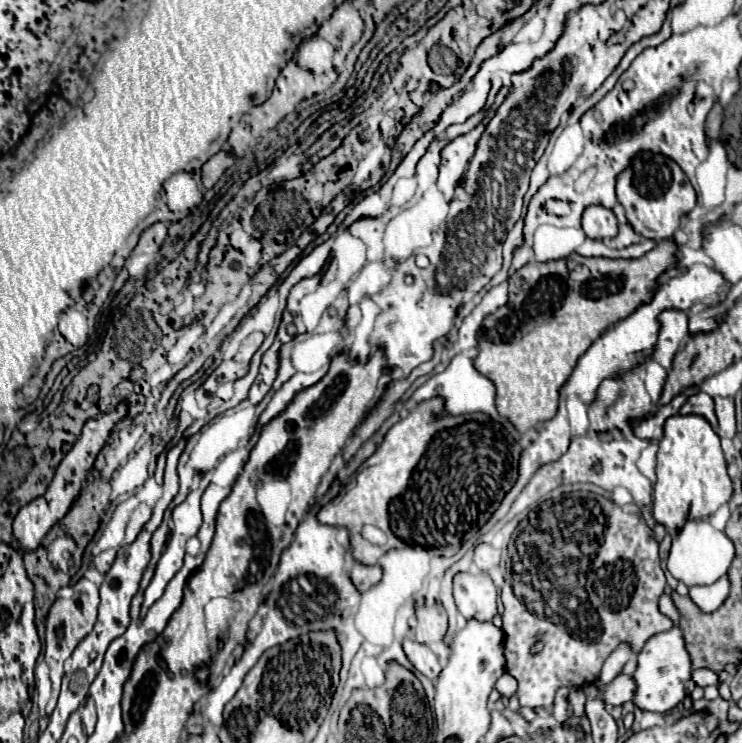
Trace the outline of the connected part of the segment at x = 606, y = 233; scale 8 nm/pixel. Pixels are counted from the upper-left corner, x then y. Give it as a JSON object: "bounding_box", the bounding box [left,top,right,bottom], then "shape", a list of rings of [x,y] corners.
{"bounding_box":[582,206,618,240],"shape":[[[588,206],[582,214],[582,230],[588,238],[610,240],[618,232],[618,220],[612,210],[604,206]]]}

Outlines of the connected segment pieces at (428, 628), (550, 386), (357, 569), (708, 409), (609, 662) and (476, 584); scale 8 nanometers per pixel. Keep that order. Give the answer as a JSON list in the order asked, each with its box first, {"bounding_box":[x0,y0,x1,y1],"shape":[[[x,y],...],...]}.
[{"bounding_box":[416,604,448,644],"shape":[[[442,604],[434,606],[418,606],[416,608],[416,640],[424,644],[432,644],[436,640],[442,640],[448,628],[446,610]]]},{"bounding_box":[474,240,676,432],"shape":[[[662,240],[636,260],[608,260],[586,258],[570,254],[568,258],[548,262],[528,262],[514,276],[508,278],[508,302],[496,312],[488,314],[476,332],[478,356],[474,368],[496,384],[496,410],[510,420],[518,432],[526,432],[536,422],[548,420],[558,408],[558,390],[572,374],[576,360],[588,346],[614,322],[626,318],[636,306],[648,302],[656,290],[656,278],[676,260],[676,242]]]},{"bounding_box":[350,564,382,592],"shape":[[[354,564],[350,570],[350,580],[356,586],[358,592],[370,590],[374,584],[378,584],[382,578],[380,566],[364,566],[364,564]]]},{"bounding_box":[680,390,718,428],"shape":[[[698,390],[692,396],[688,396],[684,406],[680,408],[680,414],[700,414],[700,416],[704,416],[712,424],[712,428],[718,426],[716,414],[714,414],[714,400],[706,392],[702,392],[702,390]]]},{"bounding_box":[598,642,632,684],"shape":[[[628,642],[618,644],[618,648],[606,658],[604,668],[602,668],[602,672],[600,672],[600,678],[598,678],[598,684],[604,684],[604,682],[610,682],[612,678],[616,678],[616,676],[622,672],[622,666],[628,662],[630,656],[632,656],[630,644],[628,644]]]},{"bounding_box":[454,572,496,620],"shape":[[[458,572],[454,600],[464,618],[492,620],[496,614],[496,588],[486,572]]]}]

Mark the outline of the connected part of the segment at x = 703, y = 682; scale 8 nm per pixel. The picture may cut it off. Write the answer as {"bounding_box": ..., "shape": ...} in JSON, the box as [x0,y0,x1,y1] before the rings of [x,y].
{"bounding_box":[692,668,718,688],"shape":[[[708,668],[694,670],[694,672],[692,672],[692,678],[694,678],[694,682],[696,682],[698,686],[702,686],[702,688],[706,688],[706,686],[710,686],[710,684],[718,684],[718,674],[712,672],[712,670],[708,670]]]}

